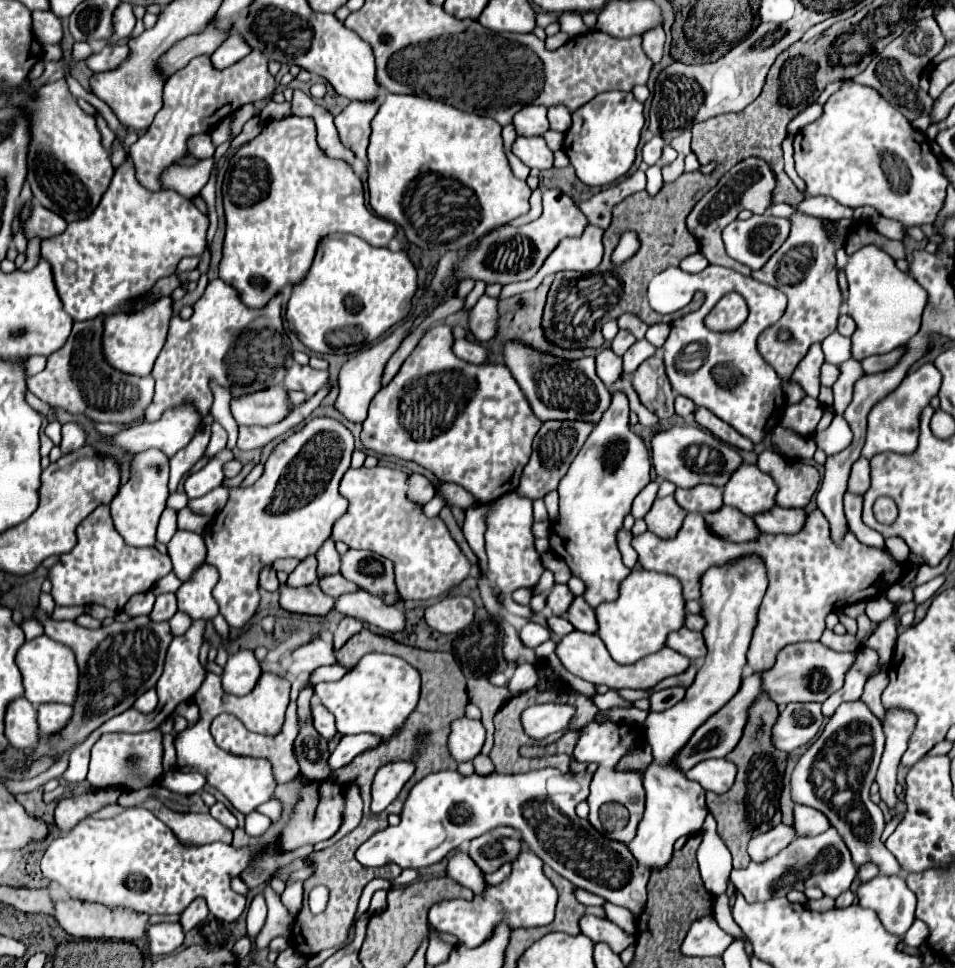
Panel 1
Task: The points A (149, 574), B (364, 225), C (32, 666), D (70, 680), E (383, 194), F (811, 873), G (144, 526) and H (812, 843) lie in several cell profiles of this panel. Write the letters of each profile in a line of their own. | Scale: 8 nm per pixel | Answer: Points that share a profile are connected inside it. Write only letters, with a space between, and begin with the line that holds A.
A
B
C D
E
F H
G

